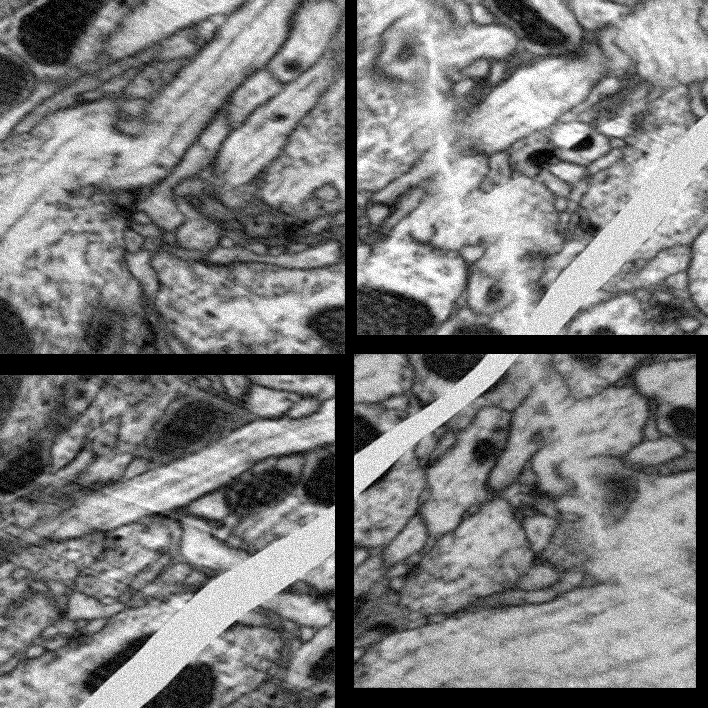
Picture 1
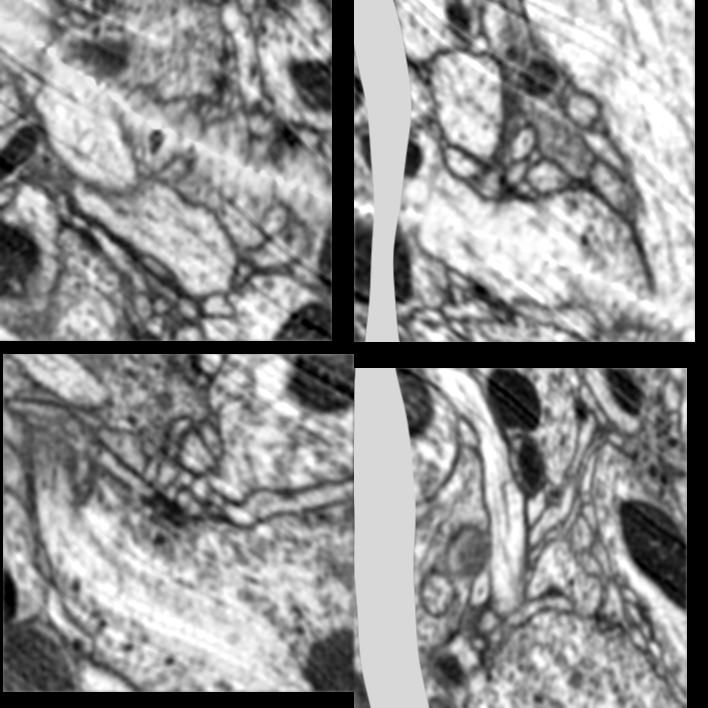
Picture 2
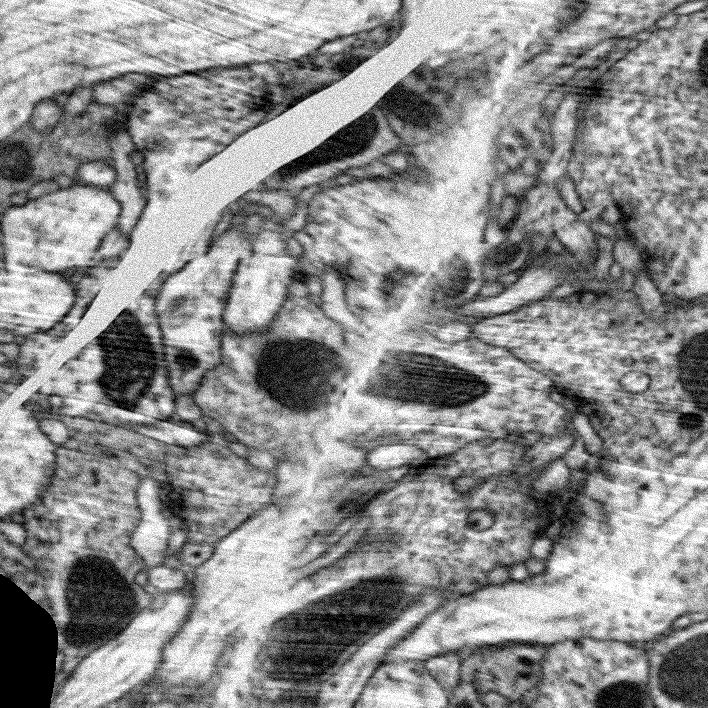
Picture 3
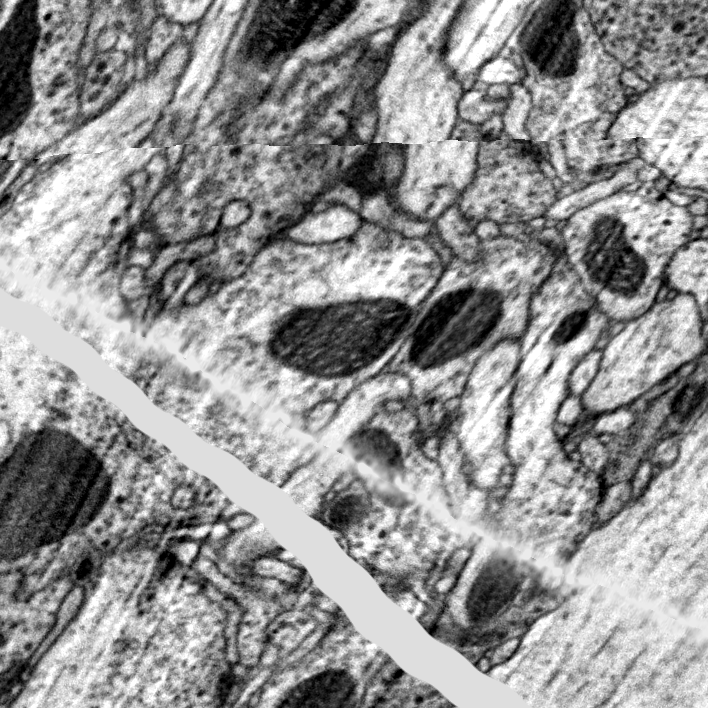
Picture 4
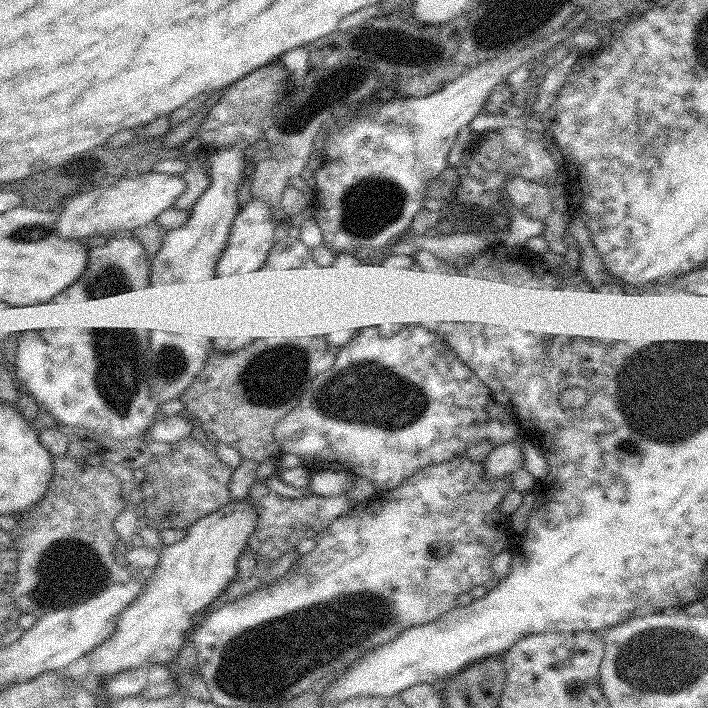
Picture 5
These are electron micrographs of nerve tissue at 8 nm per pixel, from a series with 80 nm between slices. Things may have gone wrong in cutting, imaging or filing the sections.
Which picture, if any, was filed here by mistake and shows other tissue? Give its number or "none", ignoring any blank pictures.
none

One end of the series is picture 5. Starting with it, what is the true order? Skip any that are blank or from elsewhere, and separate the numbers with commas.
5, 3, 4, 2, 1

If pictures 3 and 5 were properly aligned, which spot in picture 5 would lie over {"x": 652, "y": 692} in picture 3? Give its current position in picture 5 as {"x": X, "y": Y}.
{"x": 609, "y": 680}

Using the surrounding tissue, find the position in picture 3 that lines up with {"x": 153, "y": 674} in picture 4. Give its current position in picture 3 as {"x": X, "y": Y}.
{"x": 668, "y": 138}

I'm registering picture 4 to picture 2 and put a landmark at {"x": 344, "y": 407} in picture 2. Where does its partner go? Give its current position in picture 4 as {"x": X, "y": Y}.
{"x": 289, "y": 361}

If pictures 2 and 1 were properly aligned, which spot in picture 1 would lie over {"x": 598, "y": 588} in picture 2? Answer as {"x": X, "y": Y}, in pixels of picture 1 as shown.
{"x": 110, "y": 597}

